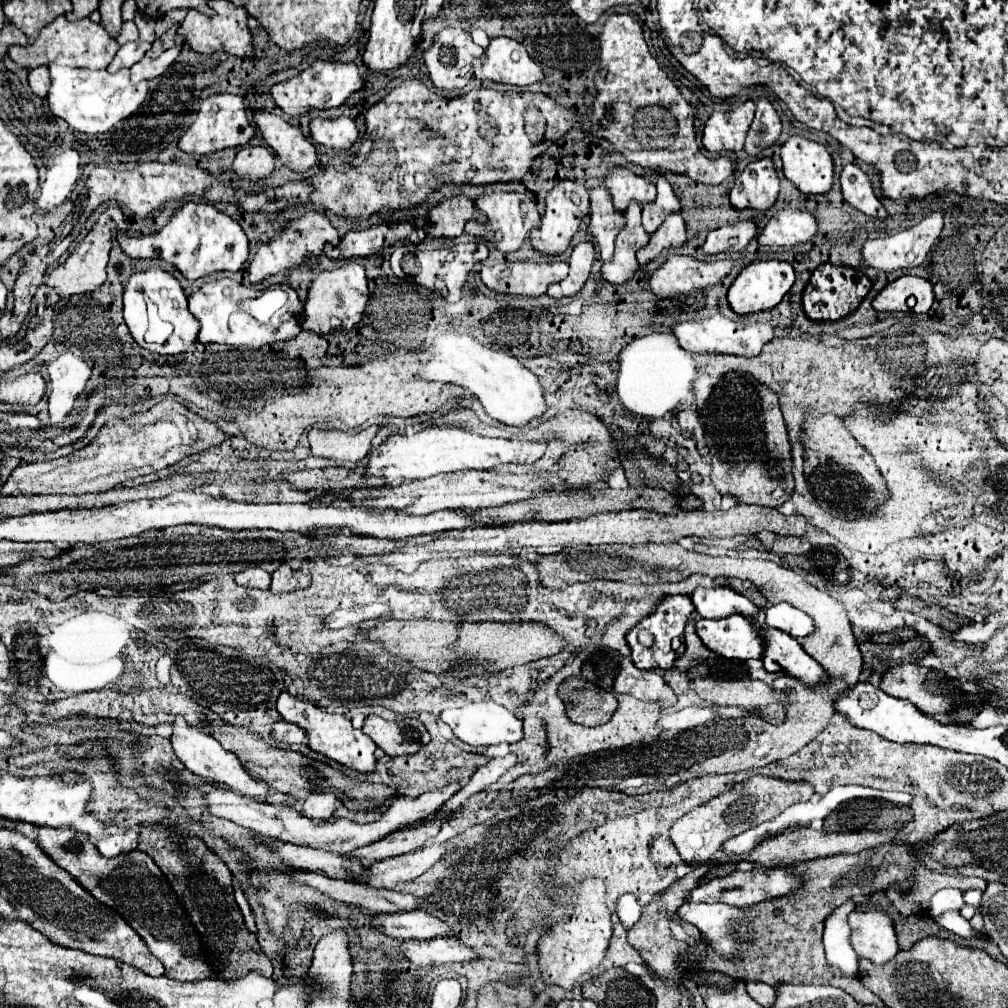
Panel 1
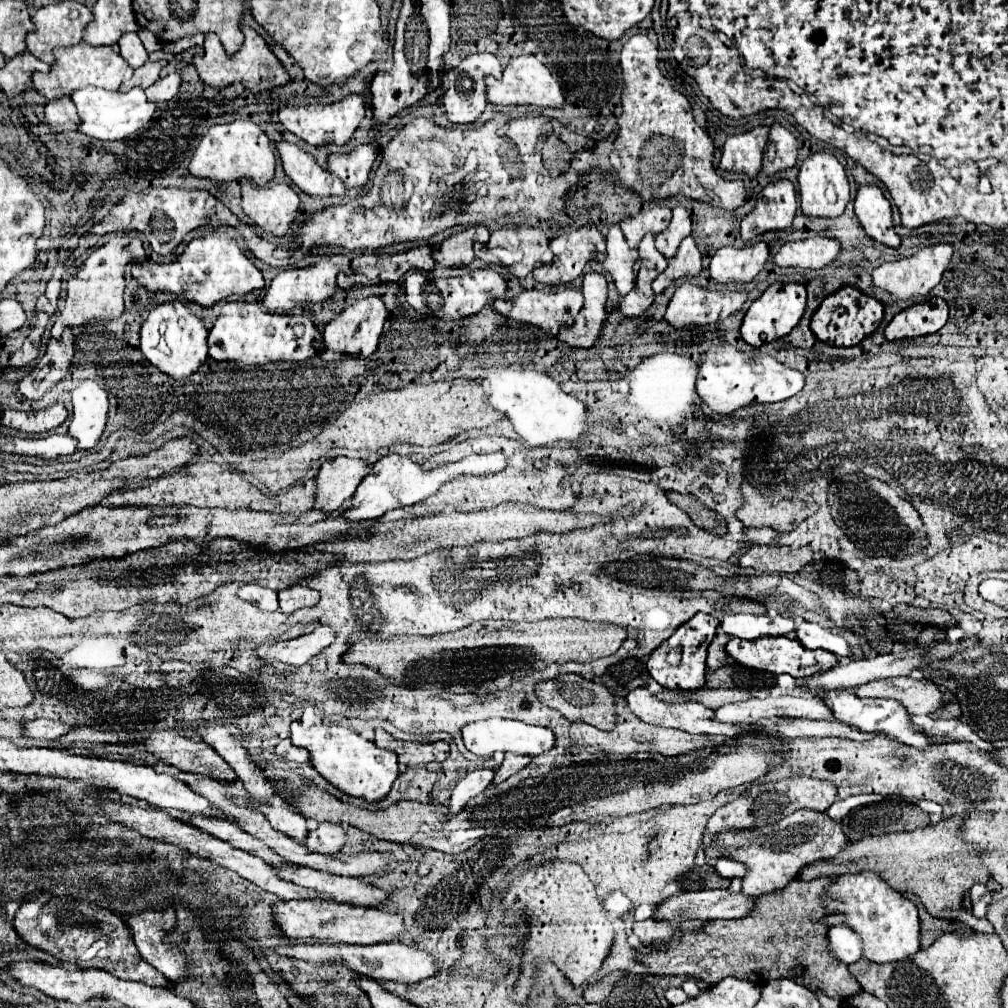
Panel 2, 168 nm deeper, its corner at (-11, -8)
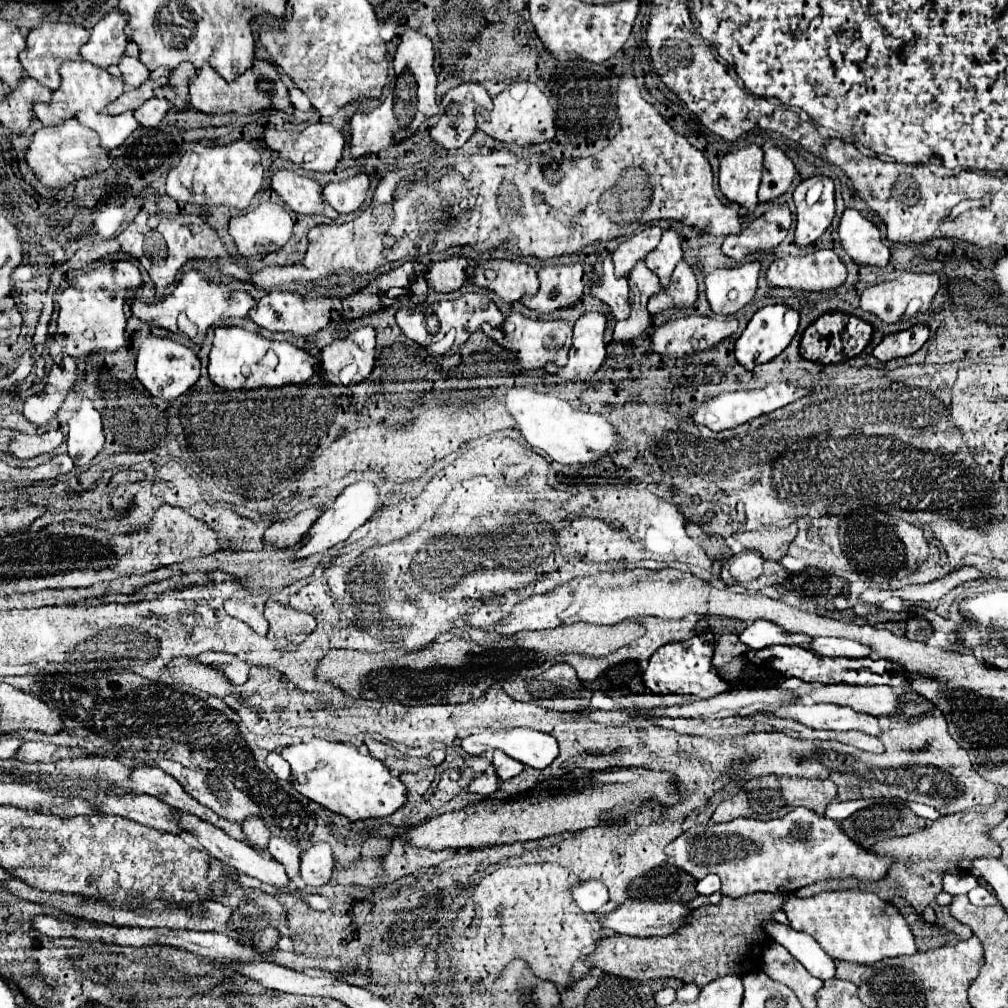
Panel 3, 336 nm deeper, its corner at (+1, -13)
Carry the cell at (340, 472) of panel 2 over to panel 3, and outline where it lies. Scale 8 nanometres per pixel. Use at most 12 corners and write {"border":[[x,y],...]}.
{"border":[[311,506],[275,520],[265,542],[291,548],[309,532],[323,508]]}

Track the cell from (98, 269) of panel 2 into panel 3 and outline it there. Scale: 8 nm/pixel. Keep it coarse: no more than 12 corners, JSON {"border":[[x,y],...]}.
{"border":[[101,260],[59,296],[55,364],[125,344],[131,260]]}

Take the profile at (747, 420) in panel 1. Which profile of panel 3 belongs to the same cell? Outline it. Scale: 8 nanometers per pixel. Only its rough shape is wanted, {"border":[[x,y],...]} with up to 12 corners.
{"border":[[763,526],[737,532],[735,538],[763,558],[781,560],[797,534],[787,528]]}

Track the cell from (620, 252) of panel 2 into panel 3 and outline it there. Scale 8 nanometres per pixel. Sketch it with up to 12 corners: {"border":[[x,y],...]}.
{"border":[[613,262],[603,272],[591,294],[605,302],[617,320],[629,316],[627,278],[613,274]]}

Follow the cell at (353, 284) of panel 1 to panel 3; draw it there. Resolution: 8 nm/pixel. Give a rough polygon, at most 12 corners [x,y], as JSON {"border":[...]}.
{"border":[[361,326],[321,348],[331,384],[369,376],[375,330]]}

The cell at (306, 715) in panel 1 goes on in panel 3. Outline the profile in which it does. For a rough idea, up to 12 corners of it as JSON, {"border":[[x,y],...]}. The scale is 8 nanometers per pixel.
{"border":[[325,738],[285,746],[293,786],[349,820],[385,818],[405,786]]}

